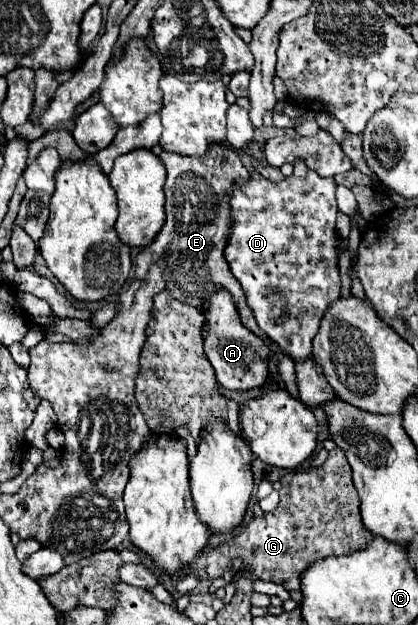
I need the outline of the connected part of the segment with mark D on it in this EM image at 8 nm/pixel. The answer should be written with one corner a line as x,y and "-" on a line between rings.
304,163
294,165
294,173
280,183
272,183
258,173
242,185
232,187
230,211
232,223
224,249
224,257
232,275
246,291
246,299
254,311
258,327
286,349
294,361
308,359
312,355
312,339
318,331
318,323
330,303
340,297
340,271
338,271
338,233
336,233
336,181
332,177
320,177

